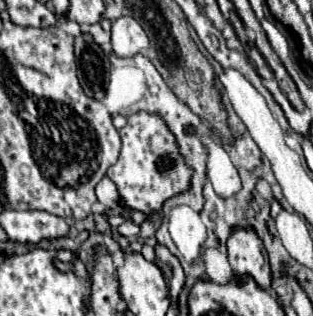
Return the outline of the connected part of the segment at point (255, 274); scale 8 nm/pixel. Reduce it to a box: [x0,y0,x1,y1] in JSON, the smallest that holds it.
[228,229,272,291]

